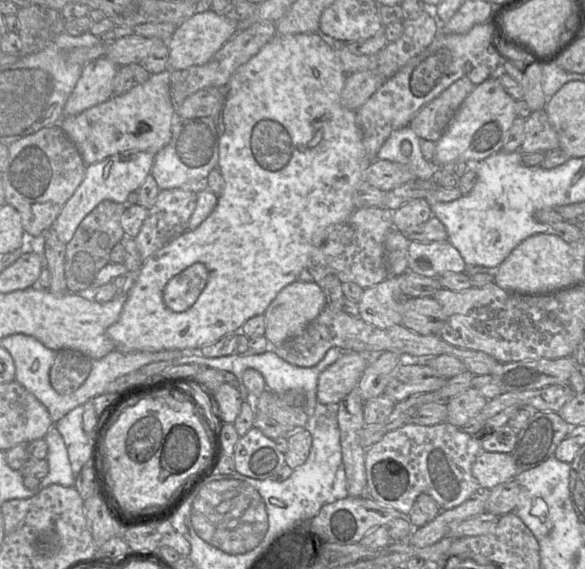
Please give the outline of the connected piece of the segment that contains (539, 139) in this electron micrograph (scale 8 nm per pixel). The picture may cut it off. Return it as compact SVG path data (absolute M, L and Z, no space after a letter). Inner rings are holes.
M545 109L531 113L525 123L525 138L520 147L522 154L547 152L559 148L559 138L548 120Z

